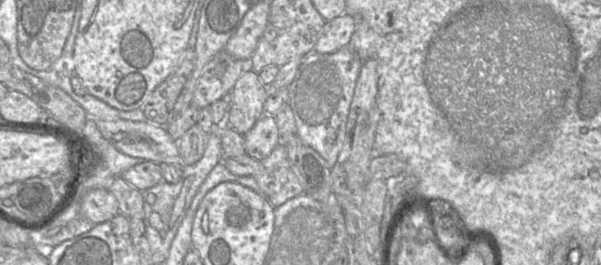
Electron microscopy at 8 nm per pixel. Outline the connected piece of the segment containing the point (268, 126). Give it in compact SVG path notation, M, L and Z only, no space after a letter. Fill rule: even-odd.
M263 115L253 128L242 135L245 142L245 152L258 161L267 158L273 149L280 144L280 135L274 116Z

